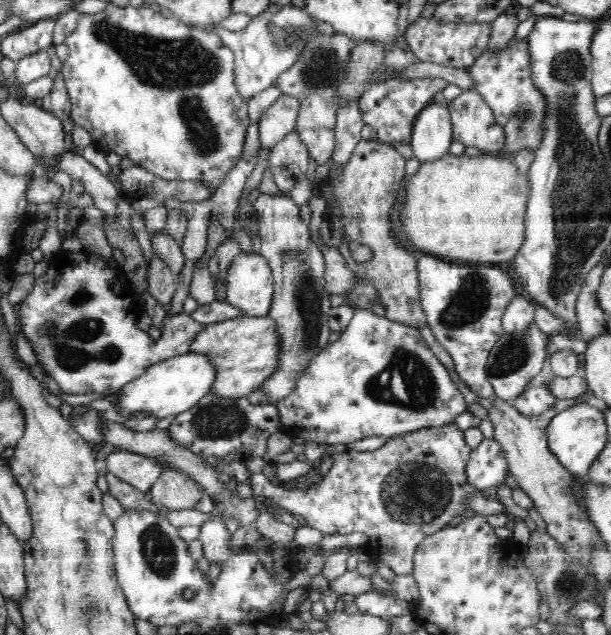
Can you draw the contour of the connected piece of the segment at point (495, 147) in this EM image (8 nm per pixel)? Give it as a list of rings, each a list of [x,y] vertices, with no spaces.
[[[462,91],[461,95],[448,103],[448,111],[453,127],[454,141],[463,143],[466,148],[472,147],[481,150],[484,154],[497,154],[502,151],[506,143],[506,134],[496,122],[493,111],[488,103],[475,91]]]

